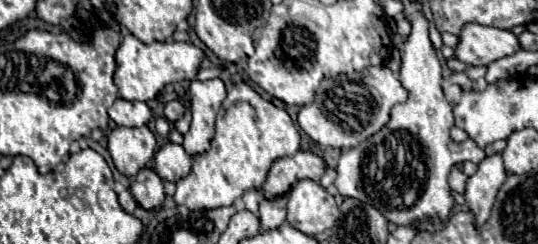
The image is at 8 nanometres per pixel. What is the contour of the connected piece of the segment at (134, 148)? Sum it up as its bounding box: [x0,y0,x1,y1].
[108,127,156,177]

